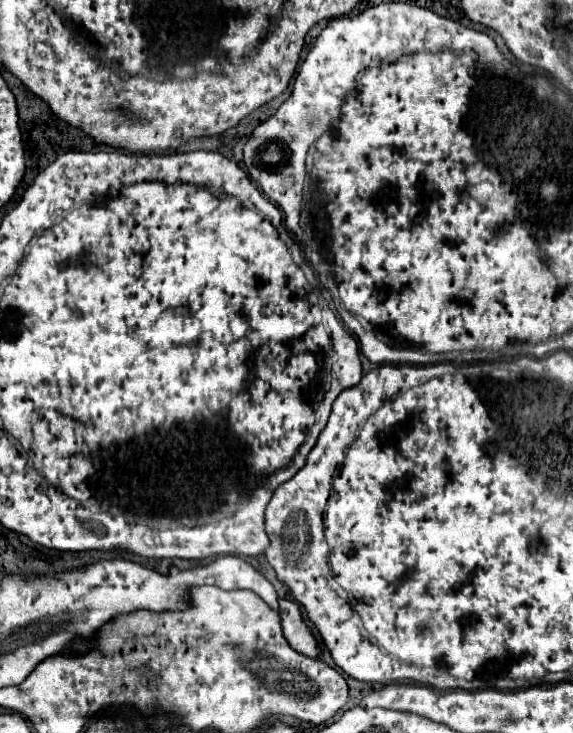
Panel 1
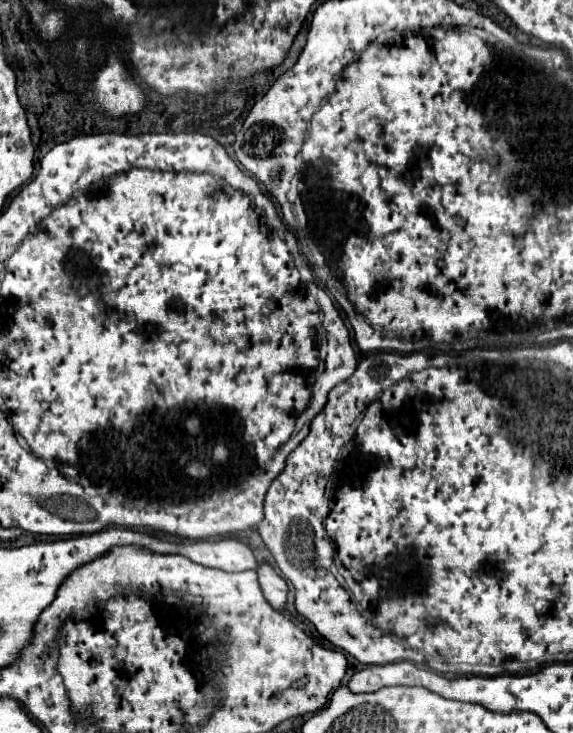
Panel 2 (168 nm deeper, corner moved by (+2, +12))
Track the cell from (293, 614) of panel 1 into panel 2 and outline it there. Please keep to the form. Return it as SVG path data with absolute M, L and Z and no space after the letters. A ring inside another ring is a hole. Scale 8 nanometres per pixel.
M262 562L262 564L258 564L258 582L260 582L260 588L262 588L266 600L272 606L276 606L276 610L284 610L286 594L288 594L284 578L280 578L270 564Z

